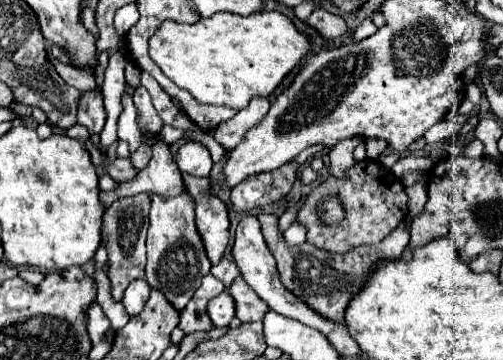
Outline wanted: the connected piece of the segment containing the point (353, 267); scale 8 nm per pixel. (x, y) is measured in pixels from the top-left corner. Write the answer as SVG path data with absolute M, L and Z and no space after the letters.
M259 213L259 223L261 223L263 235L265 235L267 247L275 255L277 271L279 271L283 287L287 291L291 291L295 297L299 297L303 303L311 305L311 309L317 311L319 315L323 315L325 319L335 321L335 323L345 323L345 311L349 307L349 301L363 289L363 285L367 283L367 277L373 273L371 269L375 269L375 265L379 261L399 259L399 255L407 247L411 217L405 217L403 225L399 225L399 229L389 233L379 245L355 249L345 255L333 255L323 249L315 249L313 245L307 245L307 243L297 245L297 247L289 247L283 241L283 235L277 231L277 217L275 215Z

